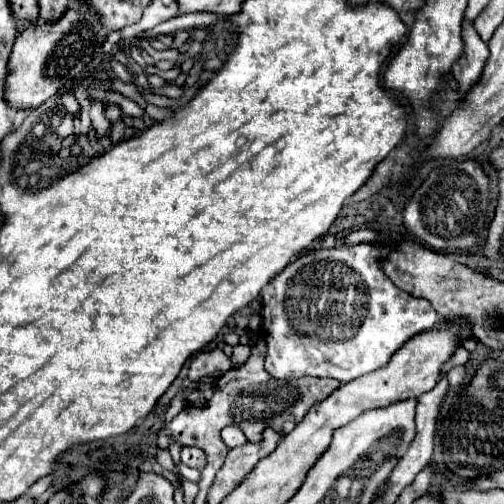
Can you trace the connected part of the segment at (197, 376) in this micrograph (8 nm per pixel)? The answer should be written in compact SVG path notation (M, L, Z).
M213 348L193 356L189 364L189 380L201 380L203 376L221 376L229 370L229 358L223 350Z

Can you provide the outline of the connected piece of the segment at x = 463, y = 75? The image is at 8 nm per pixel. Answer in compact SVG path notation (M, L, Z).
M463 20L461 26L461 38L463 38L463 52L459 56L459 60L451 66L451 72L455 76L455 80L459 82L461 88L461 96L477 82L477 78L481 76L481 70L489 58L489 48L487 44L479 38L477 30L473 28L473 22Z

